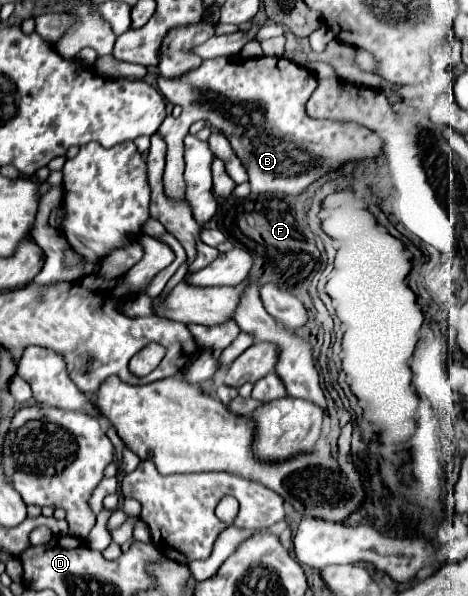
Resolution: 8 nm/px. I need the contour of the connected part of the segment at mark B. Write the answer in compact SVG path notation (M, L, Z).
M228 58L204 60L200 68L182 76L182 80L158 78L158 90L170 102L182 102L182 114L177 118L166 116L156 134L166 142L166 168L164 168L164 188L172 200L184 200L184 136L196 120L208 120L212 128L222 130L230 140L236 156L242 160L254 194L280 192L290 196L300 196L312 182L326 176L330 170L338 170L346 162L370 160L382 156L384 140L358 124L338 124L334 120L314 120L306 114L306 100L318 86L316 76L286 58L246 58L246 62L228 62Z

